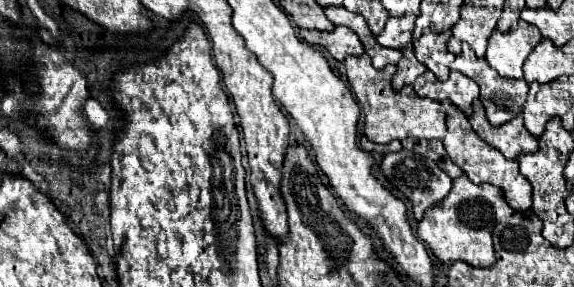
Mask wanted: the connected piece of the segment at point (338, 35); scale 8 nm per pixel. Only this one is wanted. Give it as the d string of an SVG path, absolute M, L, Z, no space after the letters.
M336 26L332 32L300 30L300 38L310 42L310 44L324 46L338 62L344 62L344 58L348 54L354 54L354 56L362 56L364 54L364 46L360 44L360 40L356 40L356 34L350 28Z

